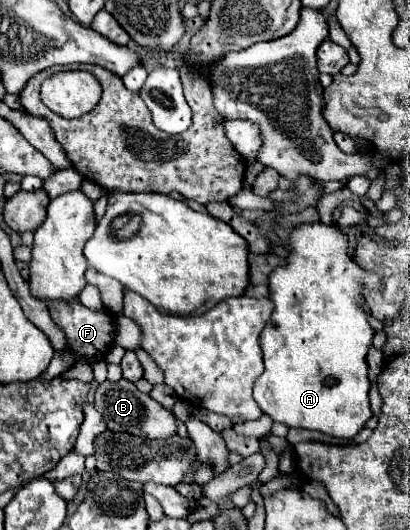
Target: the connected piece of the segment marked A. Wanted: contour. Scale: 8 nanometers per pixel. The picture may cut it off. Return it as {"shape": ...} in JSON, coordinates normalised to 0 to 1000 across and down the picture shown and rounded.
{"shape":[[[763,419],[763,423],[734,423],[729,430],[720,430],[705,445],[705,483],[695,487],[700,498],[676,502],[661,517],[656,517],[656,566],[671,574],[671,585],[646,615],[646,623],[637,626],[637,660],[641,660],[641,679],[646,679],[646,702],[622,717],[622,732],[617,732],[617,751],[632,762],[632,770],[641,774],[641,781],[661,785],[671,796],[690,796],[700,804],[715,808],[754,808],[754,811],[778,811],[822,826],[861,826],[885,804],[890,796],[905,789],[905,770],[900,770],[900,717],[895,717],[895,664],[905,657],[905,642],[910,642],[910,619],[895,604],[895,592],[885,585],[885,547],[929,547],[934,532],[929,532],[929,517],[924,513],[895,513],[885,502],[871,502],[866,487],[851,483],[851,449],[846,442],[832,438],[832,430],[822,423],[788,423],[788,419]]]}

